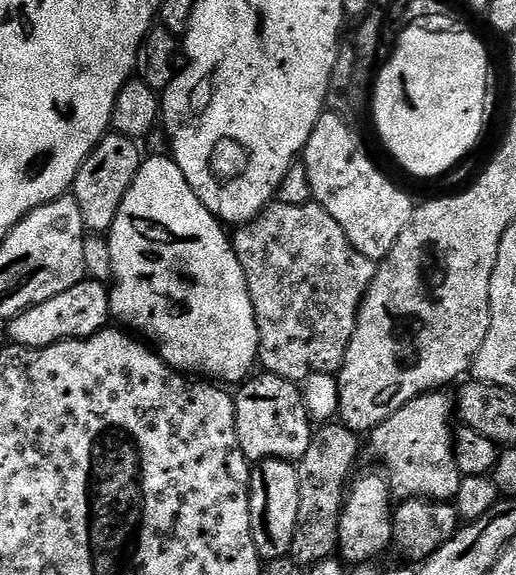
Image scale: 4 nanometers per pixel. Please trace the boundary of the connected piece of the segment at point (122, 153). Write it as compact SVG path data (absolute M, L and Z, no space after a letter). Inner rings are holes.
M109 132L98 142L79 168L71 191L72 198L79 206L79 216L86 231L101 236L113 227L121 202L127 196L142 161L142 147L134 139Z

